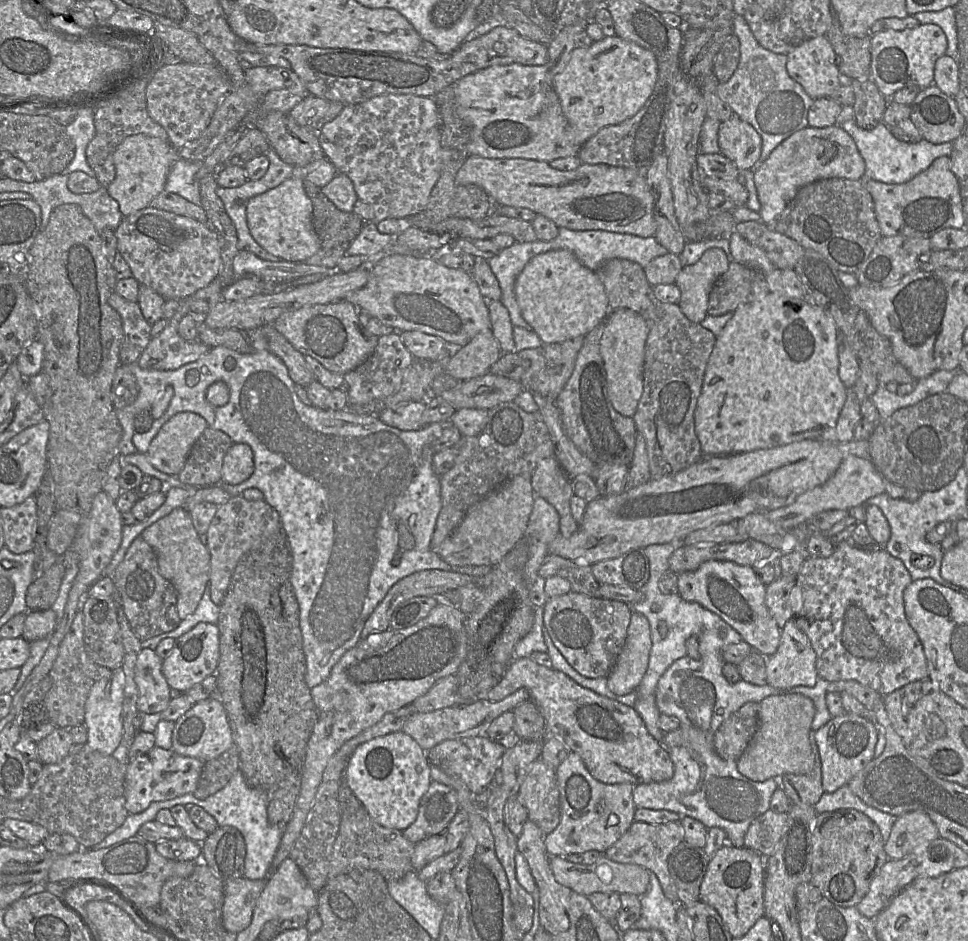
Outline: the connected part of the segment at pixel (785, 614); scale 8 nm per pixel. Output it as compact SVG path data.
M778 575L771 584L766 586L765 604L781 629L789 619L793 619L790 593L795 583L794 576Z

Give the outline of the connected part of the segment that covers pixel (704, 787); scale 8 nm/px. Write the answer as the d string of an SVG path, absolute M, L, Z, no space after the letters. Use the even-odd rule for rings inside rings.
M695 605L696 607L689 607L689 608L684 608L685 611L688 609L694 609L694 610L689 610L689 611L693 611L693 614L697 614L697 616L693 616L693 620L694 617L699 617L699 621L698 621L698 627L699 630L701 630L702 633L699 634L699 638L701 638L702 641L698 642L698 651L699 651L699 655L700 658L699 659L694 659L689 657L688 655L677 659L676 661L674 661L669 667L668 669L663 673L663 675L660 677L658 683L657 683L657 687L656 687L656 704L657 707L660 711L661 714L666 714L669 716L675 716L679 719L680 721L680 729L683 732L683 737L684 737L684 741L683 744L679 747L675 747L672 749L667 749L669 751L671 760L673 762L674 765L674 774L672 776L671 779L667 780L667 781L663 781L663 782L653 782L653 783L648 783L648 784L639 784L634 786L634 790L633 790L633 802L636 806L636 808L645 808L645 809L651 809L651 810L668 810L671 812L675 812L681 816L688 816L691 818L694 818L698 821L700 821L701 823L704 824L704 826L708 829L713 828L713 827L719 827L721 829L723 829L726 834L727 834L727 844L730 844L734 847L744 847L744 837L745 834L749 828L749 826L751 825L751 823L761 814L765 813L769 807L770 807L770 799L772 794L774 793L774 791L779 788L778 785L776 784L775 780L773 778L767 779L765 781L762 782L754 782L748 778L746 778L745 776L743 776L737 769L737 761L733 761L733 760L724 760L722 759L715 751L714 748L714 735L716 733L716 731L718 730L718 728L721 726L721 724L736 710L738 710L741 706L743 706L745 703L747 702L755 702L755 703L759 703L761 702L764 698L770 696L770 695L775 695L775 694L779 694L779 693L783 693L784 691L779 690L775 687L772 687L768 684L764 685L764 686L759 686L759 685L755 685L755 684L751 684L749 682L746 682L743 679L740 679L738 682L736 683L729 683L726 678L723 675L723 670L722 670L722 666L724 664L724 659L722 656L722 652L723 649L730 645L730 644L738 644L740 642L743 641L741 635L735 631L729 624L727 624L722 618L720 618L718 615L716 615L715 613L711 612L710 610L706 609L705 607L703 607L702 605ZM720 631L724 631L725 632L725 637L721 638L719 636ZM665 695L669 695L671 696L671 702L665 702L664 700L664 696Z

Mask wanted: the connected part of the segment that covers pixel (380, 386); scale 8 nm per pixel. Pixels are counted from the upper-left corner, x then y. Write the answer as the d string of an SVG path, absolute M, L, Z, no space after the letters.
M393 331L379 337L371 356L357 368L344 375L344 380L349 385L348 407L363 406L395 393L401 385L405 371L414 360L415 358L402 342L399 332Z

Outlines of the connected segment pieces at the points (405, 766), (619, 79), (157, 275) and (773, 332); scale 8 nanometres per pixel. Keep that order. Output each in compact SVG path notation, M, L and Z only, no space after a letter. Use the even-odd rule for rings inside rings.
M403 732L377 737L358 746L348 761L344 778L376 823L402 832L415 822L421 798L432 782L426 752Z
M616 35L604 36L586 48L574 48L553 84L567 119L569 142L582 147L600 129L634 116L654 90L658 66L654 54Z
M148 206L124 217L115 233L118 252L129 265L132 277L165 299L186 299L219 275L222 260L218 238L206 224L195 219Z
M769 292L760 299L739 306L716 337L694 411L695 434L700 443L702 454L705 457L728 456L776 448L803 440L819 440L826 429L834 427L837 423L849 390L839 378L839 345L840 333L832 316L807 299L796 299Z

